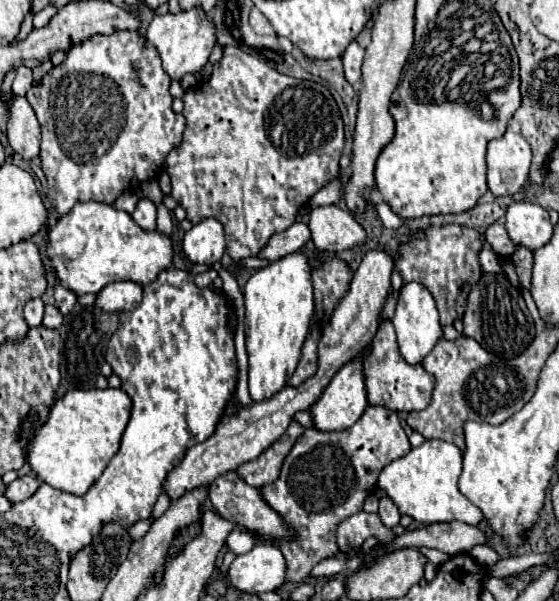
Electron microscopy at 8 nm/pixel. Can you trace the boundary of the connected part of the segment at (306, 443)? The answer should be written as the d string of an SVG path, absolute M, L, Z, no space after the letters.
M367 407L365 413L361 415L361 419L345 429L345 431L331 431L331 433L323 433L319 429L305 429L305 433L297 439L295 447L291 449L291 453L285 457L285 463L281 467L281 475L275 483L265 485L261 489L263 499L285 519L285 523L289 527L293 527L297 531L299 537L295 537L289 543L283 541L273 541L281 553L287 559L287 581L303 581L305 577L309 577L313 565L317 565L321 559L325 557L335 557L339 553L337 541L335 541L335 529L337 525L351 517L353 513L359 513L363 509L363 501L365 497L375 491L377 485L377 473L393 459L403 457L405 453L409 453L411 445L409 439L399 423L397 413L389 411L389 409L381 409L381 407Z

